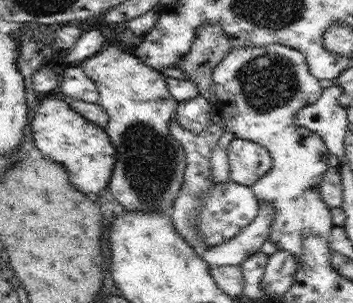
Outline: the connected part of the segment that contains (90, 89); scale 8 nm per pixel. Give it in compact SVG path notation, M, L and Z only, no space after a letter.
M80 65L61 67L61 80L58 90L71 98L79 98L84 102L98 103L99 91L96 83L87 77Z

